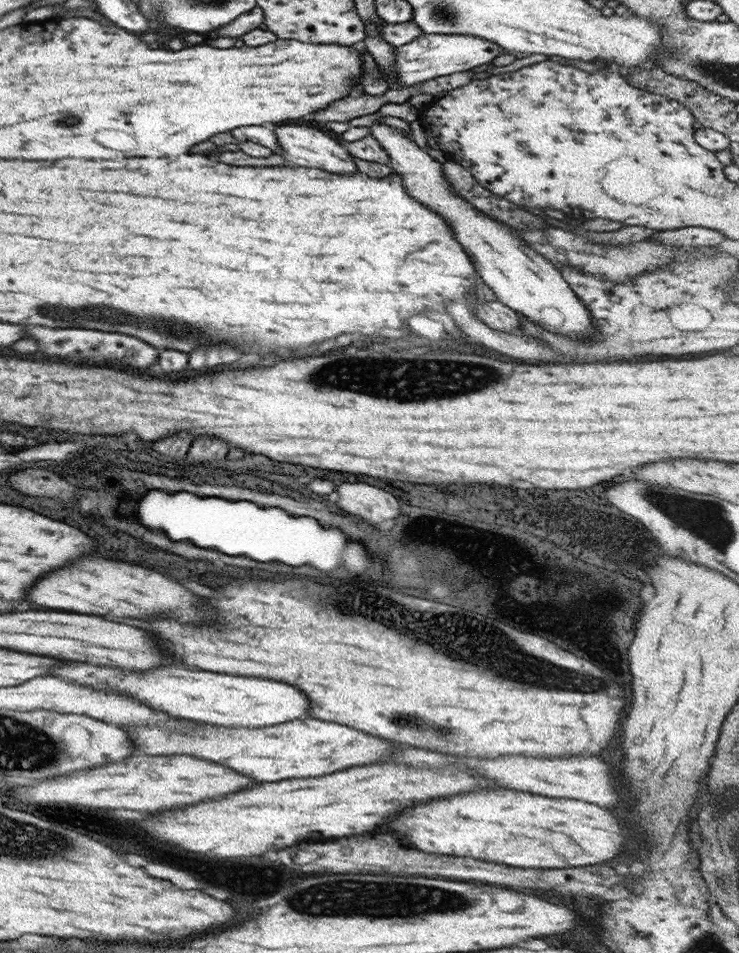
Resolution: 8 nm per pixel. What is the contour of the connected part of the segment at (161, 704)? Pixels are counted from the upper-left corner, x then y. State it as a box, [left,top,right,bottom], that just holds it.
[51,662,307,728]

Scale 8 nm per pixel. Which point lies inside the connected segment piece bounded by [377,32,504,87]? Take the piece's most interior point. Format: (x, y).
(426, 56)

